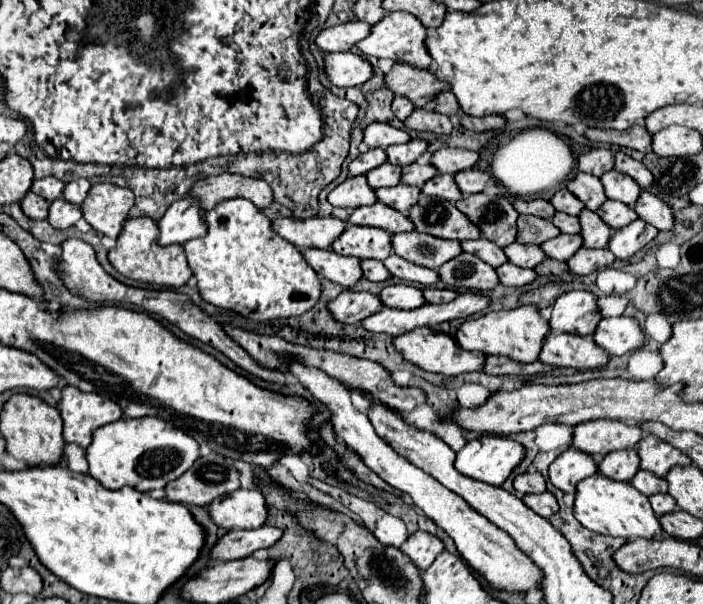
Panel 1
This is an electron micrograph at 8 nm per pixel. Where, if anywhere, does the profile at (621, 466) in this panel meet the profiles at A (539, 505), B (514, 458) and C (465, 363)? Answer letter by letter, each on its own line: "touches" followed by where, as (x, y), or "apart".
A: apart
B: apart
C: apart

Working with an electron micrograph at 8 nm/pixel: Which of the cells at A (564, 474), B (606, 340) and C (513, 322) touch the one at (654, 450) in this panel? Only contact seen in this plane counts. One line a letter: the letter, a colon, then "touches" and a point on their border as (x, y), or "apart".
A: apart
B: apart
C: apart

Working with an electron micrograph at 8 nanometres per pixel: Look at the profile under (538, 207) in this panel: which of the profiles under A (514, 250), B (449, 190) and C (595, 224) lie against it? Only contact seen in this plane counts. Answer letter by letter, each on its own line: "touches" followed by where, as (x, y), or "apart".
A: apart
B: apart
C: apart

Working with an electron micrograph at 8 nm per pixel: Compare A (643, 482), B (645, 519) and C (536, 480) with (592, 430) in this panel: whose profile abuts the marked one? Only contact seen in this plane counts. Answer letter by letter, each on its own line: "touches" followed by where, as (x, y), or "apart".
A: apart
B: apart
C: apart

